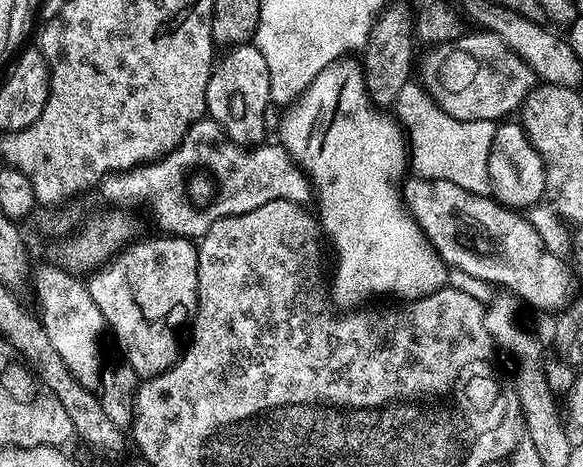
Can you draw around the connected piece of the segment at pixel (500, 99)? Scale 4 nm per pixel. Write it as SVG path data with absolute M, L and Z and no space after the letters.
M488 30L446 43L434 43L421 60L419 83L447 114L460 120L506 119L505 111L516 113L525 95L535 87L535 75L529 64L503 40Z

